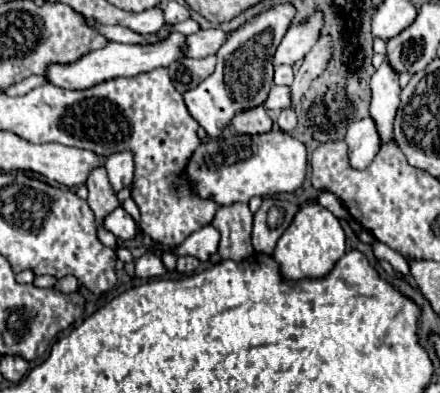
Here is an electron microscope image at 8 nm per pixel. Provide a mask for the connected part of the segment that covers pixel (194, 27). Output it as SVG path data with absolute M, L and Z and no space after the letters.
M189 18L189 20L181 22L181 24L169 24L167 28L169 28L171 32L181 32L181 34L189 36L189 34L195 34L195 32L199 30L199 24L197 24L197 22L193 22L193 20Z

